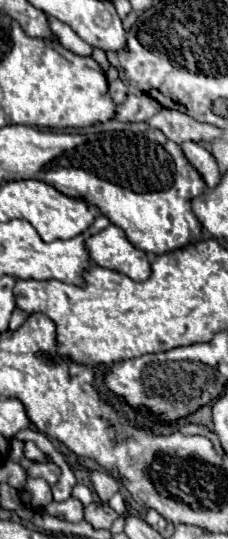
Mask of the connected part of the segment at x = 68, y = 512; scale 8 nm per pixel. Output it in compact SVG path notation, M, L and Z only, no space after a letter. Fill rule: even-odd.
M68 498L64 502L50 502L48 506L44 506L44 512L68 522L80 522L84 518L84 506L76 498Z

